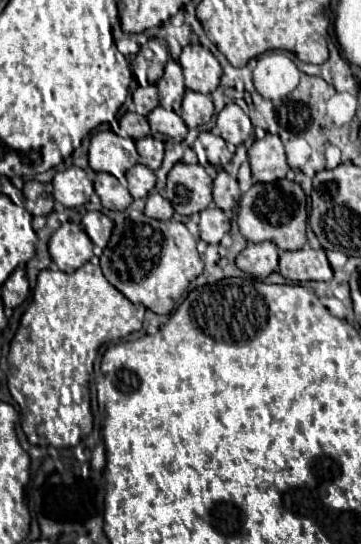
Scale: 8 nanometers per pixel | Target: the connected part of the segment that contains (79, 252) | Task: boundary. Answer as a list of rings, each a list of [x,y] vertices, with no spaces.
[[[64,222],[50,236],[48,248],[52,260],[62,272],[74,272],[94,256],[90,238],[86,238],[86,232],[76,222]]]

